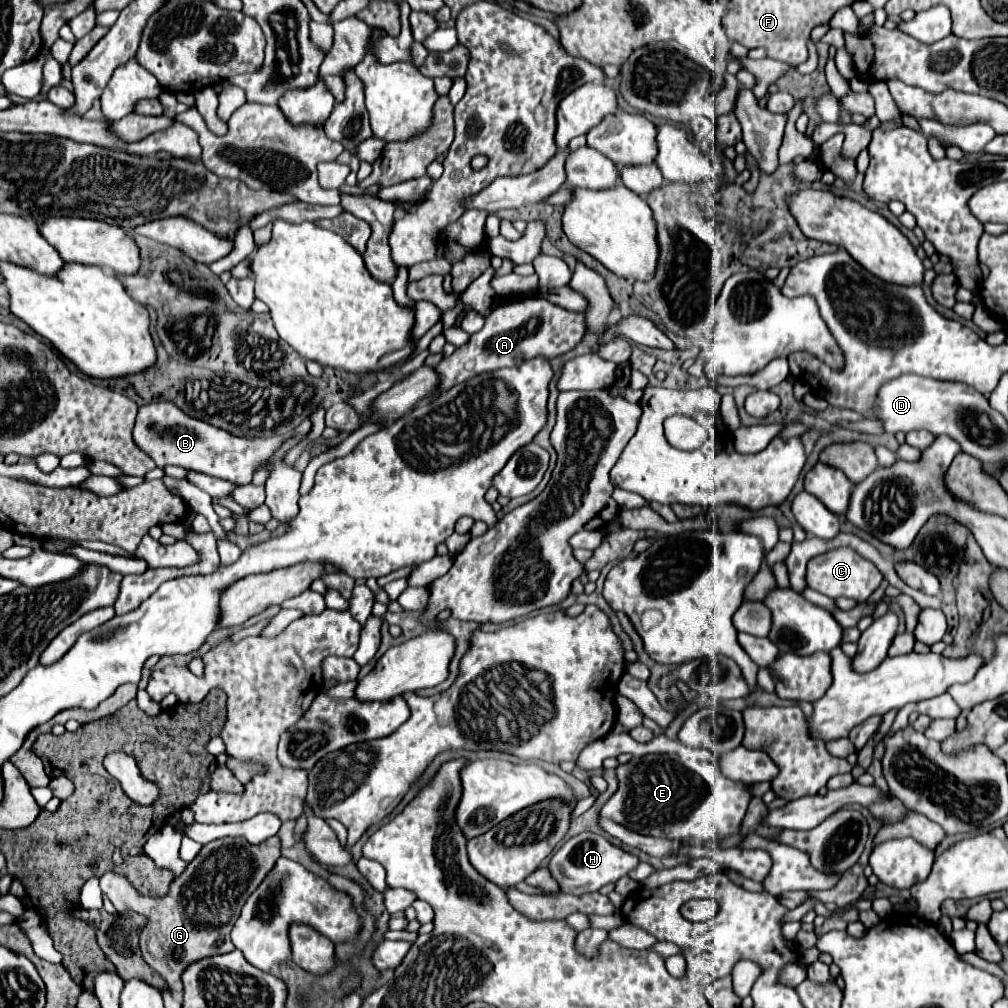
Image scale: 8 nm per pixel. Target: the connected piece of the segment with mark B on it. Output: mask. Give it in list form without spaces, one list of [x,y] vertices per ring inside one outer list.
[[[169,401],[149,403],[139,407],[139,415],[133,429],[135,443],[153,457],[157,467],[165,465],[179,465],[185,469],[195,469],[211,477],[219,477],[225,481],[231,481],[235,485],[249,485],[251,475],[259,471],[267,459],[273,457],[279,447],[289,441],[295,435],[309,433],[311,421],[305,419],[299,427],[285,435],[271,435],[271,437],[237,437],[225,429],[213,427],[201,419],[193,419],[185,415],[177,405]]]

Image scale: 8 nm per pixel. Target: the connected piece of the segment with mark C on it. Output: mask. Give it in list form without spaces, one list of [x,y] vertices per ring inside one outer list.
[[[841,547],[841,549],[827,551],[823,555],[817,555],[807,565],[807,585],[831,599],[849,597],[849,599],[855,599],[857,603],[863,603],[881,585],[881,581],[883,581],[883,575],[879,573],[879,569],[849,547]]]

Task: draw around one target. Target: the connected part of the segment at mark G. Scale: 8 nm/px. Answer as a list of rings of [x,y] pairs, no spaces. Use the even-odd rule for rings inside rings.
[[[237,837],[237,839],[217,839],[207,843],[201,853],[187,865],[187,869],[183,871],[183,875],[179,879],[173,881],[169,895],[167,897],[143,897],[139,895],[133,885],[129,885],[129,881],[125,877],[121,877],[121,891],[129,891],[133,901],[143,901],[145,903],[145,911],[141,915],[147,915],[149,921],[141,931],[141,951],[143,951],[143,959],[147,961],[147,965],[151,965],[171,987],[171,993],[181,1001],[183,999],[183,983],[181,983],[181,975],[183,971],[195,963],[201,961],[205,957],[213,957],[213,955],[223,955],[235,949],[229,933],[233,927],[233,921],[219,921],[217,925],[213,925],[213,917],[239,917],[243,903],[249,899],[249,895],[257,889],[257,885],[263,881],[263,877],[269,873],[269,869],[275,865],[277,857],[281,855],[281,839],[279,837],[269,837],[267,841],[259,843],[259,845],[251,845],[249,841]],[[195,917],[209,917],[209,923],[199,923],[195,921]]]

